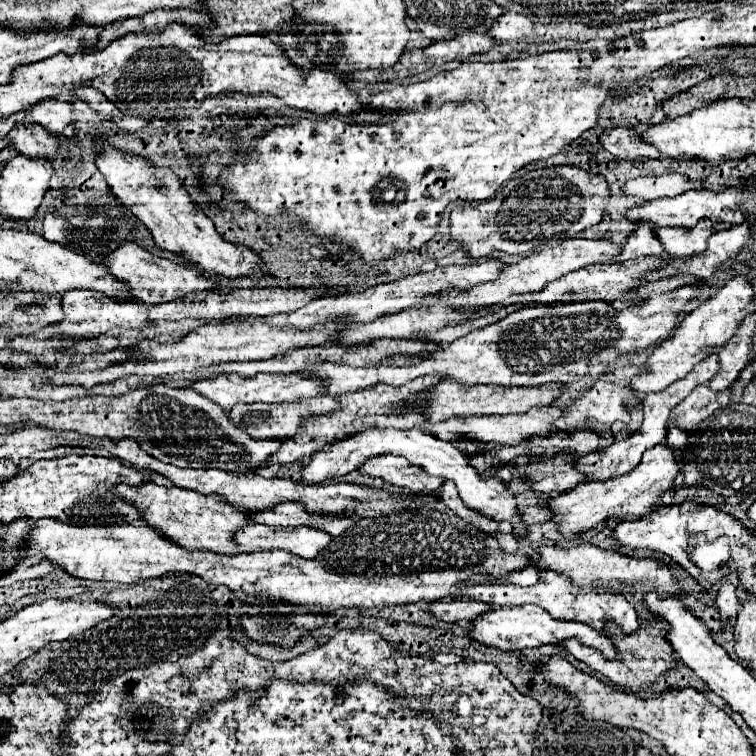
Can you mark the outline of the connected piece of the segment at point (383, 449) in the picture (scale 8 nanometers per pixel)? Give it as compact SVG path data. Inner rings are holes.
M369 428L365 432L347 436L343 440L337 440L333 446L327 446L319 452L313 452L311 460L303 466L301 476L303 480L307 480L309 484L319 484L325 482L329 478L337 478L337 476L345 476L353 470L359 468L359 462L365 462L367 458L373 456L381 456L381 454L395 454L395 456L403 456L411 466L419 466L423 468L427 474L431 476L439 476L443 480L451 480L455 482L461 500L465 502L467 508L477 510L481 514L487 514L487 518L493 518L497 522L507 520L513 526L513 532L523 534L525 532L525 524L517 514L517 502L513 492L499 480L495 478L481 478L479 472L469 464L469 460L451 444L451 442L443 442L419 428L413 430L397 430L397 428Z

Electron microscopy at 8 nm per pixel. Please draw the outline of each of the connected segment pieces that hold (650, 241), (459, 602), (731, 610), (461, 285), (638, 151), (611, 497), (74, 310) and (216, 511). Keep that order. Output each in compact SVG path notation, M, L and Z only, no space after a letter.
M639 226L633 232L633 236L629 236L629 240L625 242L619 262L639 258L639 256L661 256L663 252L665 250L663 250L663 244L659 242L657 234L647 226Z
M457 598L457 600L445 600L445 602L437 602L431 606L431 614L435 614L439 620L445 622L461 622L461 620L473 620L479 614L489 612L493 606L487 606L483 602L477 600L469 600L469 598Z
M727 580L721 582L721 588L717 592L717 598L715 598L715 604L721 612L721 624L723 628L731 628L735 624L735 618L737 618L737 612L739 612L739 598L735 596L735 586Z
M487 258L483 262L479 262L479 264L471 264L461 274L456 287L461 290L467 290L467 288L473 288L477 284L491 282L501 274L503 268L505 268L505 262L499 260L499 258Z
M615 128L615 130L601 134L599 144L609 154L613 154L615 158L623 158L623 160L635 160L641 156L647 156L647 158L661 156L655 148L647 146L647 142L643 142L635 130L629 130L629 128Z
M659 444L643 454L641 464L633 472L619 478L611 478L607 482L581 482L577 488L549 498L547 508L551 510L553 522L557 524L557 532L561 536L577 536L611 518L639 520L651 514L657 508L661 496L675 488L679 474L681 470L673 450L665 444Z
M71 290L63 294L65 300L65 318L57 324L53 324L53 328L57 328L57 332L67 334L73 340L81 340L81 338L93 338L99 334L105 334L109 328L121 326L121 328L143 328L147 324L147 310L149 306L141 300L127 300L127 302L117 302L113 298L107 298L105 294L93 292L93 290Z
M153 482L145 486L117 486L115 494L137 506L151 526L187 550L203 548L219 554L237 554L241 546L235 542L235 530L251 524L251 514L247 510L235 508L217 494L205 496L177 486L157 486Z

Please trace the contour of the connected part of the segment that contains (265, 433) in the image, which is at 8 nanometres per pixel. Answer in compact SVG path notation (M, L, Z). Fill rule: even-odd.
M317 396L317 398L311 398L311 400L303 400L303 402L295 402L295 404L271 404L271 406L263 406L263 404L255 404L255 406L235 406L235 410L229 412L229 418L239 426L243 428L251 438L257 438L257 440L265 440L265 438L291 438L295 436L303 426L303 420L313 416L313 414L329 414L333 410L339 408L339 402L331 396Z

